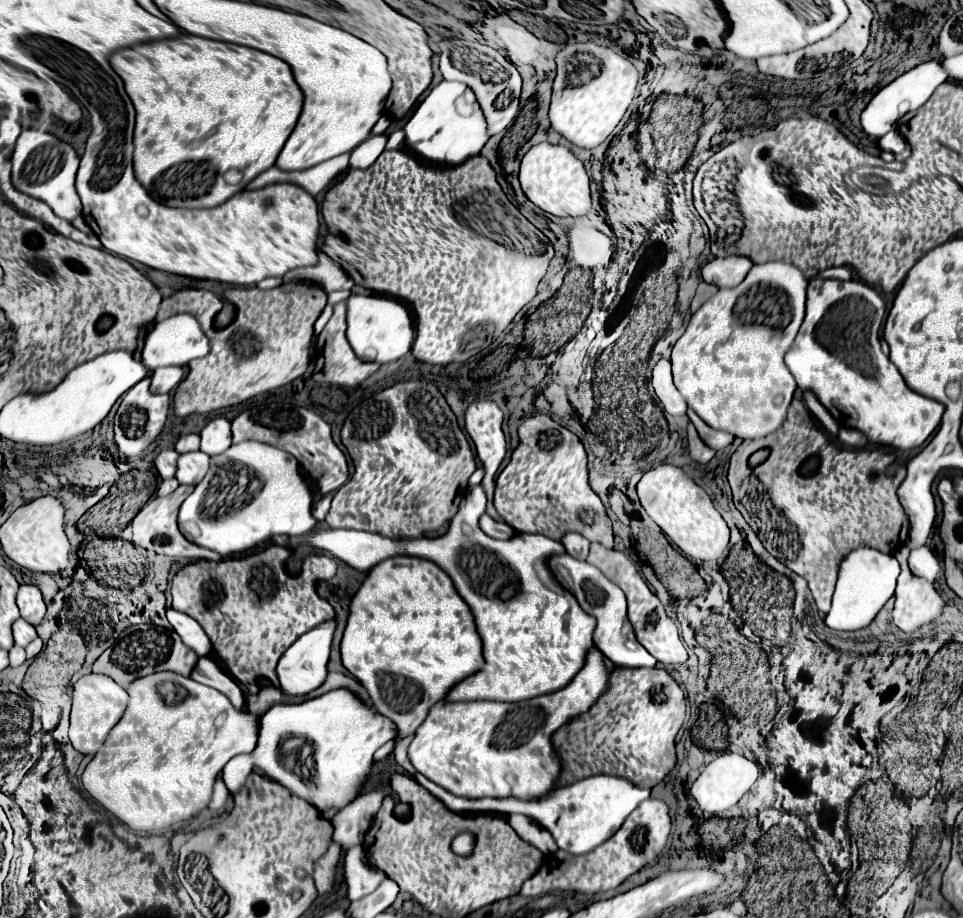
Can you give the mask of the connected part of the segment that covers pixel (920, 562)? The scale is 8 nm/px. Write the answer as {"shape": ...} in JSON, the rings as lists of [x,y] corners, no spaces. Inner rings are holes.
{"shape":[[[922,546],[922,548],[916,548],[910,552],[908,556],[908,566],[912,570],[914,576],[920,576],[920,578],[926,578],[928,582],[934,582],[938,572],[940,572],[940,562],[938,558],[932,554],[930,548]]]}

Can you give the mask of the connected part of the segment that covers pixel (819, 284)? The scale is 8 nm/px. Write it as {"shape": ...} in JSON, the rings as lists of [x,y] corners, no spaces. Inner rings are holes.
{"shape":[[[812,278],[808,284],[806,318],[800,326],[794,344],[786,352],[786,366],[796,378],[798,388],[812,390],[840,426],[844,424],[864,432],[870,442],[892,446],[896,450],[912,450],[920,448],[930,438],[930,434],[940,426],[944,404],[910,390],[898,368],[882,352],[880,330],[884,314],[886,306],[882,298],[868,284],[858,280],[842,282],[842,280]]]}

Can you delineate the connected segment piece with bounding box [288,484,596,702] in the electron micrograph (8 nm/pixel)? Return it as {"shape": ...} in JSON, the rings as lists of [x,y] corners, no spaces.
{"shape":[[[482,484],[472,486],[466,490],[456,516],[450,522],[450,528],[440,538],[416,538],[416,540],[390,540],[380,534],[372,532],[358,532],[358,530],[336,530],[336,528],[314,528],[302,536],[294,536],[288,540],[288,548],[298,546],[310,546],[316,550],[324,550],[332,554],[334,558],[350,564],[356,570],[370,570],[384,558],[406,554],[406,556],[418,556],[436,562],[440,568],[448,572],[448,576],[454,580],[454,586],[458,594],[466,600],[470,606],[478,632],[482,636],[484,644],[484,658],[486,666],[472,674],[468,680],[462,680],[452,688],[452,692],[446,696],[450,702],[460,700],[498,700],[498,702],[520,702],[528,698],[536,698],[540,694],[556,692],[572,682],[572,678],[582,670],[586,664],[588,652],[596,646],[594,644],[594,630],[596,630],[596,618],[586,614],[576,598],[572,594],[560,596],[552,590],[548,590],[538,576],[534,574],[534,560],[544,554],[552,554],[552,544],[556,546],[556,554],[564,554],[564,546],[560,542],[554,542],[542,534],[516,534],[508,540],[492,540],[484,536],[478,528],[478,518],[486,510],[486,492]]]}

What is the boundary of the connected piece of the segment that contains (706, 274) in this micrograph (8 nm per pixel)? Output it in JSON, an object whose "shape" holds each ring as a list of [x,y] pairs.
{"shape":[[[728,256],[728,258],[714,258],[702,268],[702,278],[708,284],[718,288],[736,288],[752,268],[752,260],[744,256]]]}

